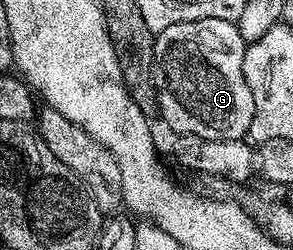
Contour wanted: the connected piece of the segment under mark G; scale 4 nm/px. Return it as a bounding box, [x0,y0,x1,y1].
[153,19,253,139]

